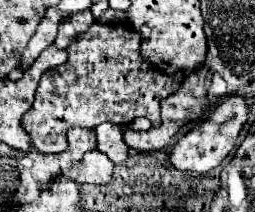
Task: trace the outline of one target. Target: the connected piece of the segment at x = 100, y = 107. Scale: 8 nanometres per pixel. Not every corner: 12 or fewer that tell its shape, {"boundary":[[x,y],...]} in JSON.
{"boundary":[[122,21],[90,25],[44,73],[22,117],[32,147],[72,127],[160,125],[166,77]]}

